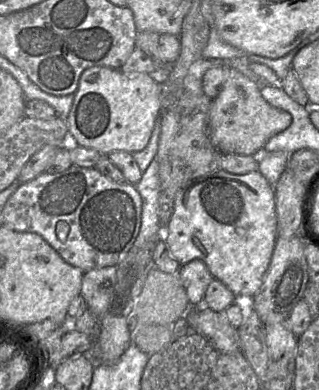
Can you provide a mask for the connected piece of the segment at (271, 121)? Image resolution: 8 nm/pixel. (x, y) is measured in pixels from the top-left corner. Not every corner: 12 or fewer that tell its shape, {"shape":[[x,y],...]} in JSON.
{"shape":[[229,76],[208,115],[223,154],[258,156],[290,113],[261,86]]}

